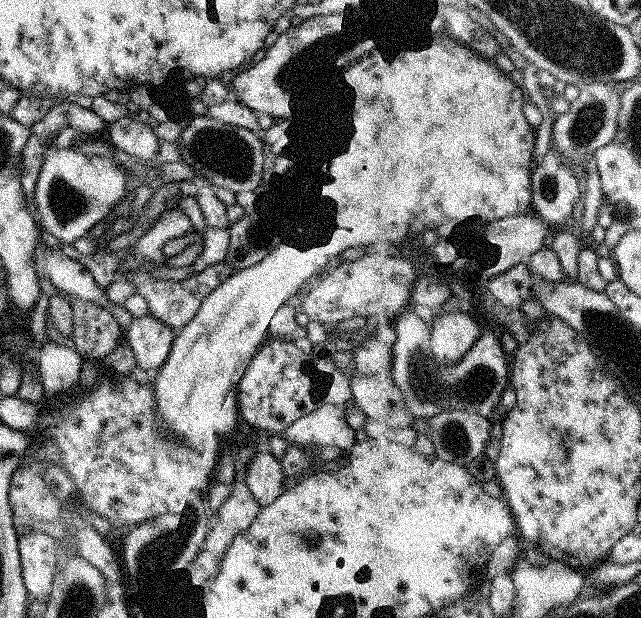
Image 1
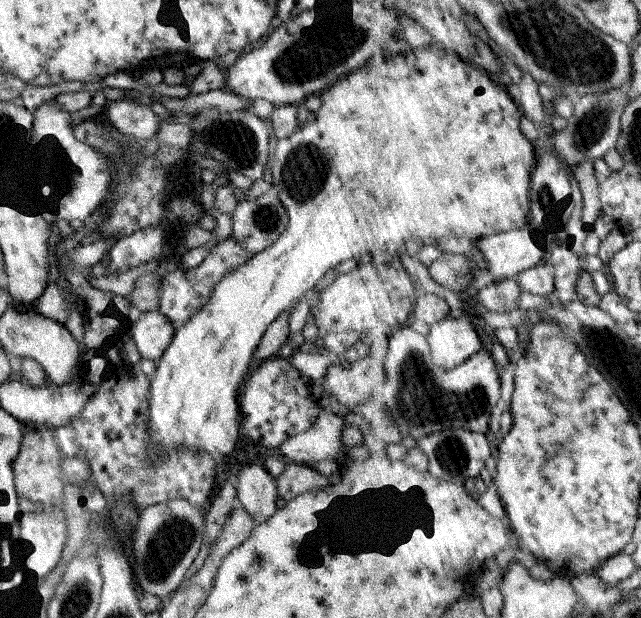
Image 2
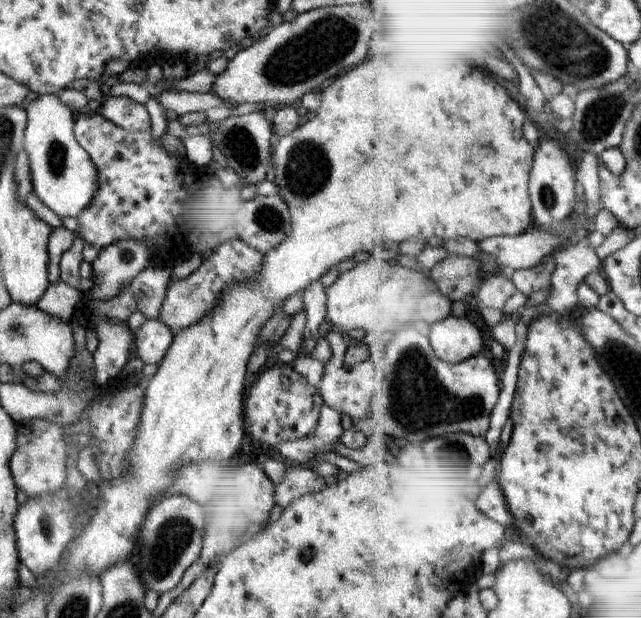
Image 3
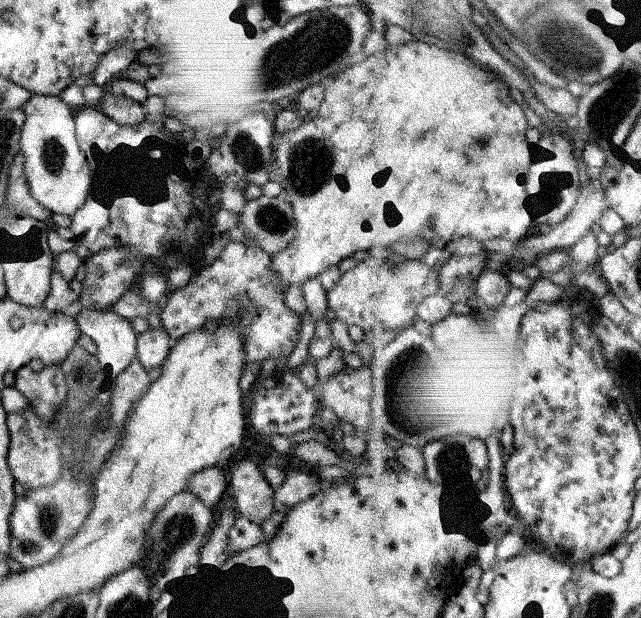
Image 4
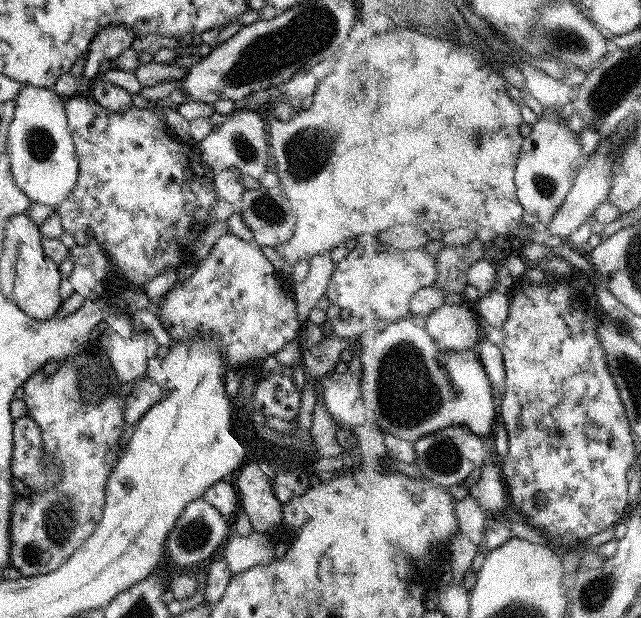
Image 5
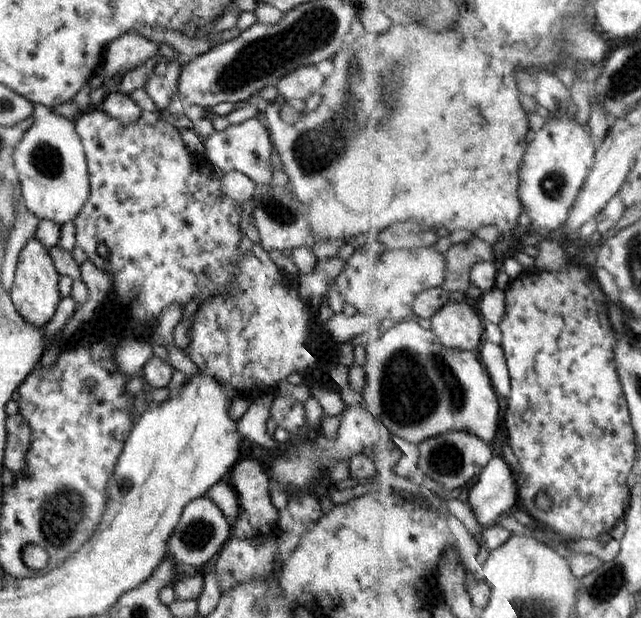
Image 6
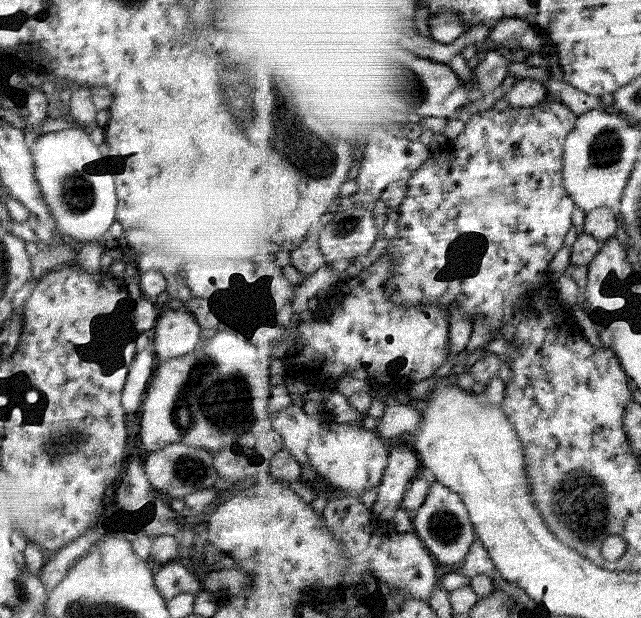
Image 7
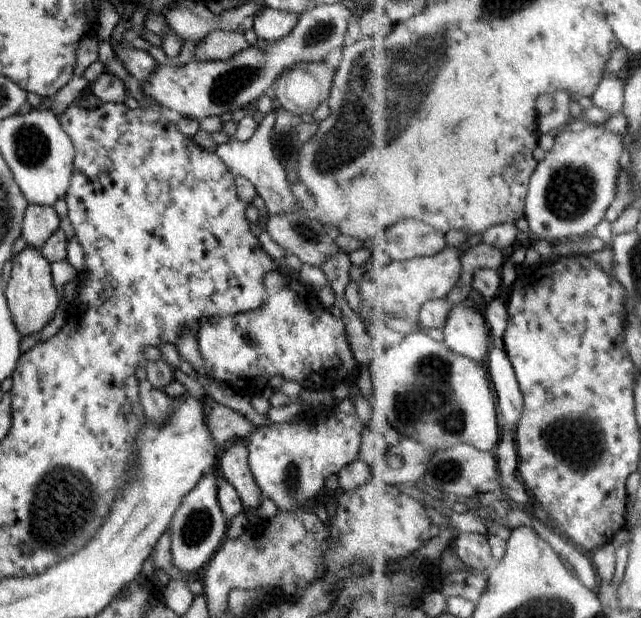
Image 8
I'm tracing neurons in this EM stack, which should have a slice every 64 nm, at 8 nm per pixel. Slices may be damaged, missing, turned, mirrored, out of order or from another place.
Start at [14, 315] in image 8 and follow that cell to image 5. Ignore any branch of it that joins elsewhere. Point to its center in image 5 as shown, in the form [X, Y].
[37, 292]

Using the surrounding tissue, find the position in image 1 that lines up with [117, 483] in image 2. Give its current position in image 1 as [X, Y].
[113, 497]

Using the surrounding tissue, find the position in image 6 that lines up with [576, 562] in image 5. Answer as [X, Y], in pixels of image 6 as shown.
[579, 562]

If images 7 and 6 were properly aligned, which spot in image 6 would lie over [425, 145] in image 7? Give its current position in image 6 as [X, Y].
[209, 136]

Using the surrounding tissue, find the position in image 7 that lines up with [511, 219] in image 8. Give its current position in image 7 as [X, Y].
[129, 219]

